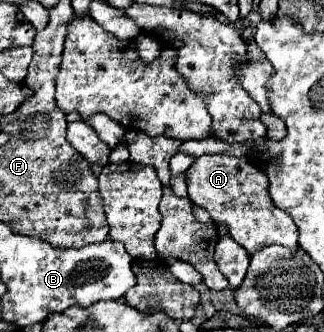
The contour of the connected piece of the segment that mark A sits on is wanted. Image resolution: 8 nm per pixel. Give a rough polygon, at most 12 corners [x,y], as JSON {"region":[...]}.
{"region":[[203,155],[191,201],[253,255],[297,247],[249,157]]}

